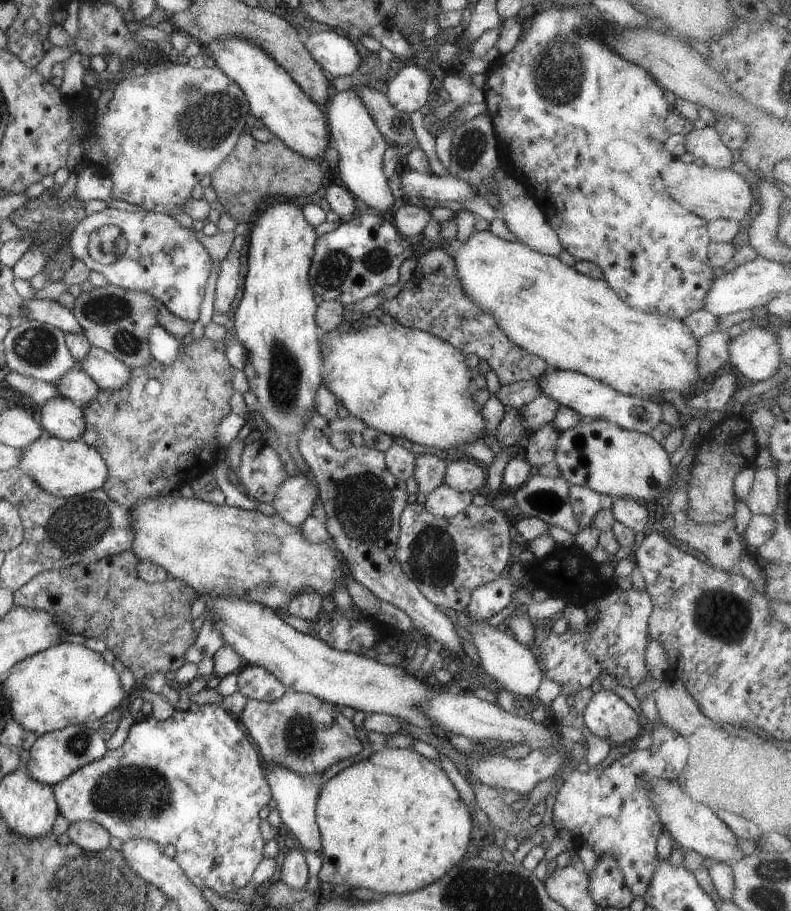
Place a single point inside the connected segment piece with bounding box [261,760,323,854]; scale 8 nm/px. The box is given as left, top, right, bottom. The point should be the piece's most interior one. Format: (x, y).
(295, 796)

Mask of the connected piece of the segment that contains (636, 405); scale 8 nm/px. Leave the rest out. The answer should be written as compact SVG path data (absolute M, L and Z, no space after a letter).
M547 368L536 381L541 395L558 402L561 406L574 410L584 420L605 419L618 424L621 428L646 435L661 421L661 410L655 400L618 393L602 382L594 381L592 378L575 371Z

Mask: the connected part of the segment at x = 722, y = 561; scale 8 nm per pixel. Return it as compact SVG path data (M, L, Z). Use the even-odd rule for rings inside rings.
M733 517L725 518L718 523L702 525L693 521L666 524L667 536L677 542L685 542L705 555L712 567L724 571L738 571L739 556L745 553L745 545L735 532Z

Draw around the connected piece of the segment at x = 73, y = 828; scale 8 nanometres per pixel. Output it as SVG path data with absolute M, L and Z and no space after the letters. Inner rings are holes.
M75 821L68 826L69 840L86 851L99 852L109 848L110 834L100 824L91 821Z

